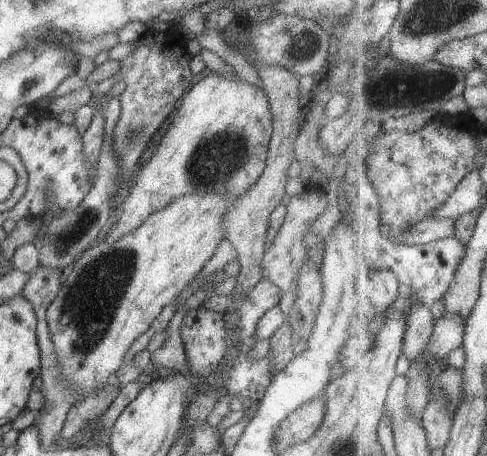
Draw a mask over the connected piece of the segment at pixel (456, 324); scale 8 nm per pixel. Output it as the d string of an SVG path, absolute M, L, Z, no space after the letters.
M445 312L436 320L434 336L428 347L428 355L432 356L434 363L444 359L453 348L463 346L466 322L462 314Z

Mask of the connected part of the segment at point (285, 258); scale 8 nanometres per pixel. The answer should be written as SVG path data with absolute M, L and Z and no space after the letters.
M307 187L301 193L290 196L285 204L285 218L275 233L273 241L264 247L260 260L260 275L262 279L274 284L282 293L294 292L296 276L301 263L307 259L307 246L302 242L303 235L309 231L312 222L325 210L326 195L319 190Z

